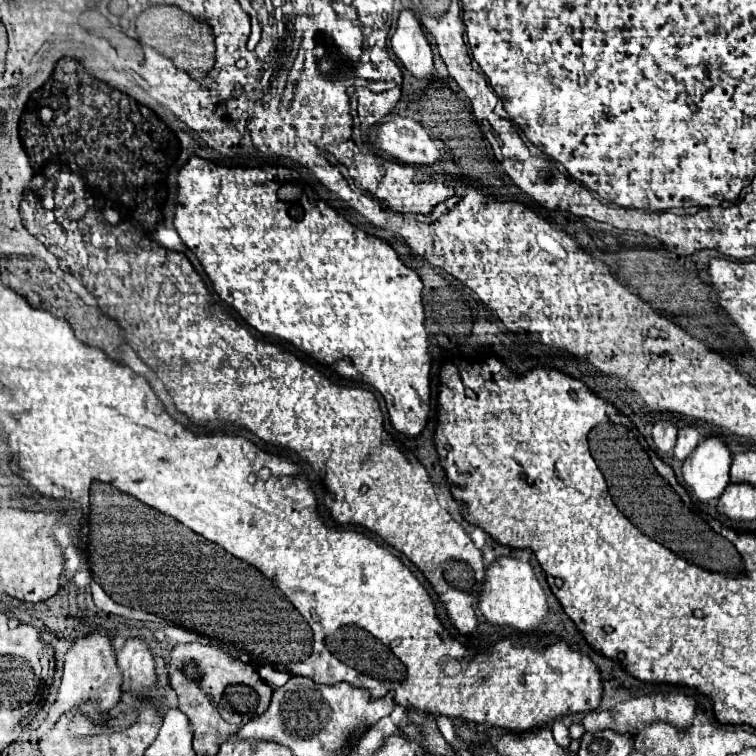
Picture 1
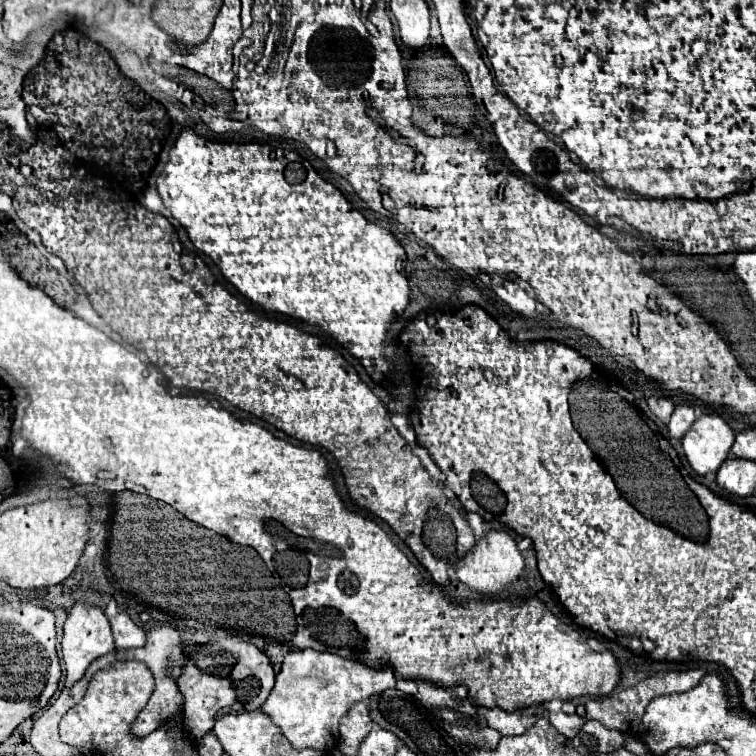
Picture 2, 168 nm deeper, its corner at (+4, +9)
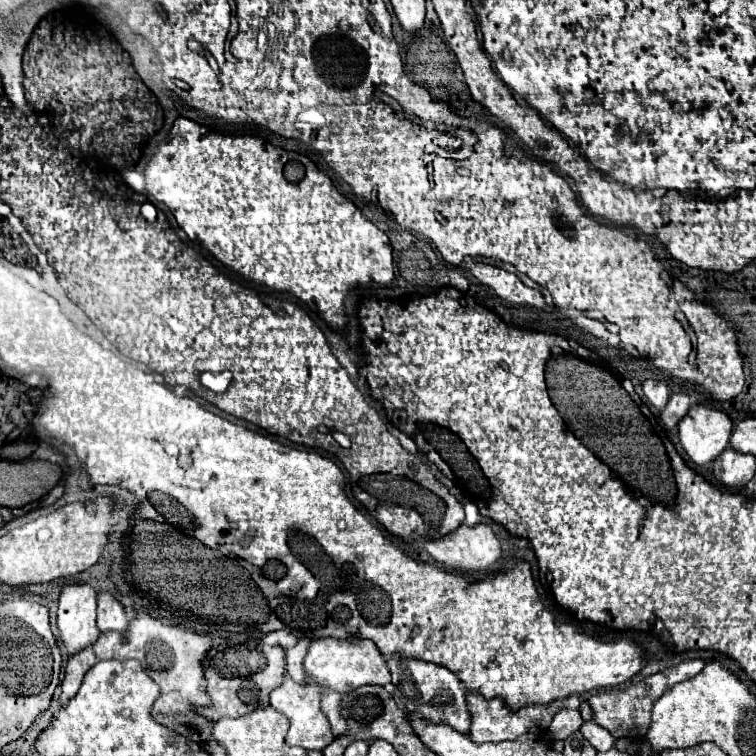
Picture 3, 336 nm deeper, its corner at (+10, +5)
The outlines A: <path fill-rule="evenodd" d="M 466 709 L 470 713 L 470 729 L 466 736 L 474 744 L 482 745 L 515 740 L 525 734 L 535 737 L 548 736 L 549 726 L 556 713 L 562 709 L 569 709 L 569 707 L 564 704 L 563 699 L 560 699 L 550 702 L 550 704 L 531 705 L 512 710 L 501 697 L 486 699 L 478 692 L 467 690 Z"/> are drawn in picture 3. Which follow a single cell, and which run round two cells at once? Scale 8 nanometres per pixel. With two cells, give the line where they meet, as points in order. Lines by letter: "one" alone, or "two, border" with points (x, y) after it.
A: one

